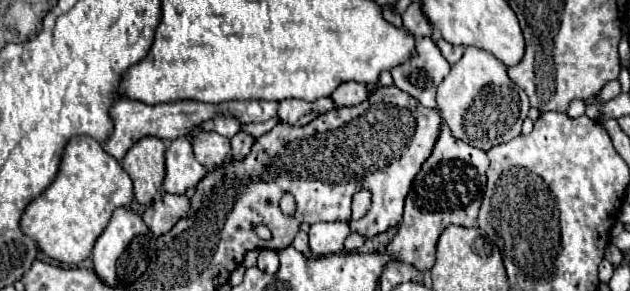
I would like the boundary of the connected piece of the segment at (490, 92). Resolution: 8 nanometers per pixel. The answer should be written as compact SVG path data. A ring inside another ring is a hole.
M468 46L464 56L452 66L450 74L438 86L438 110L452 134L480 150L510 142L520 134L520 126L528 114L526 94L508 78L506 66L486 50Z

